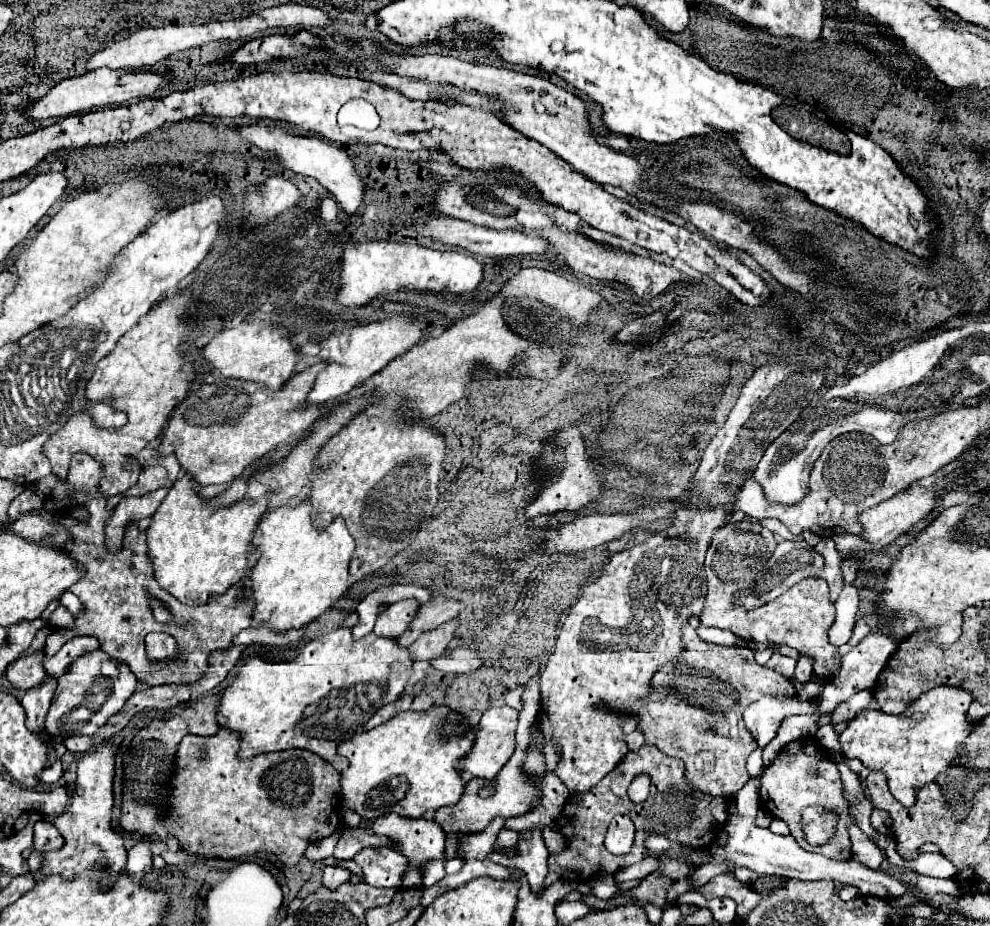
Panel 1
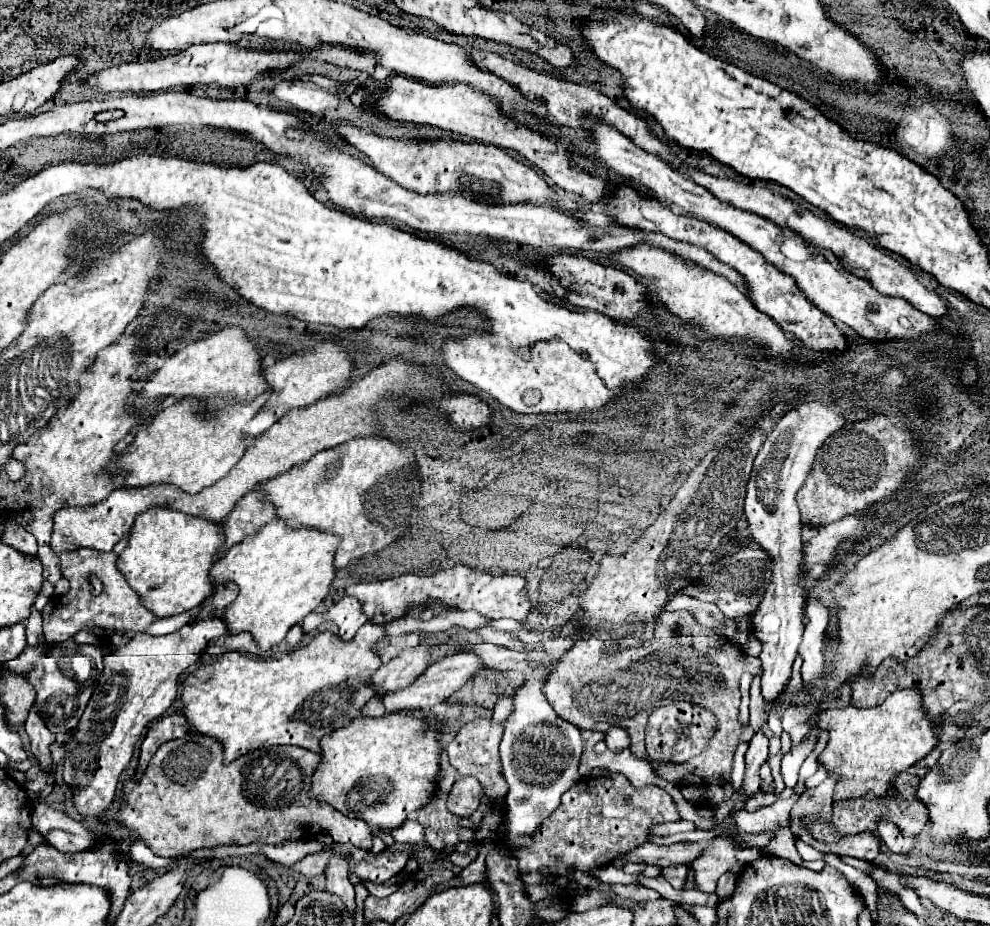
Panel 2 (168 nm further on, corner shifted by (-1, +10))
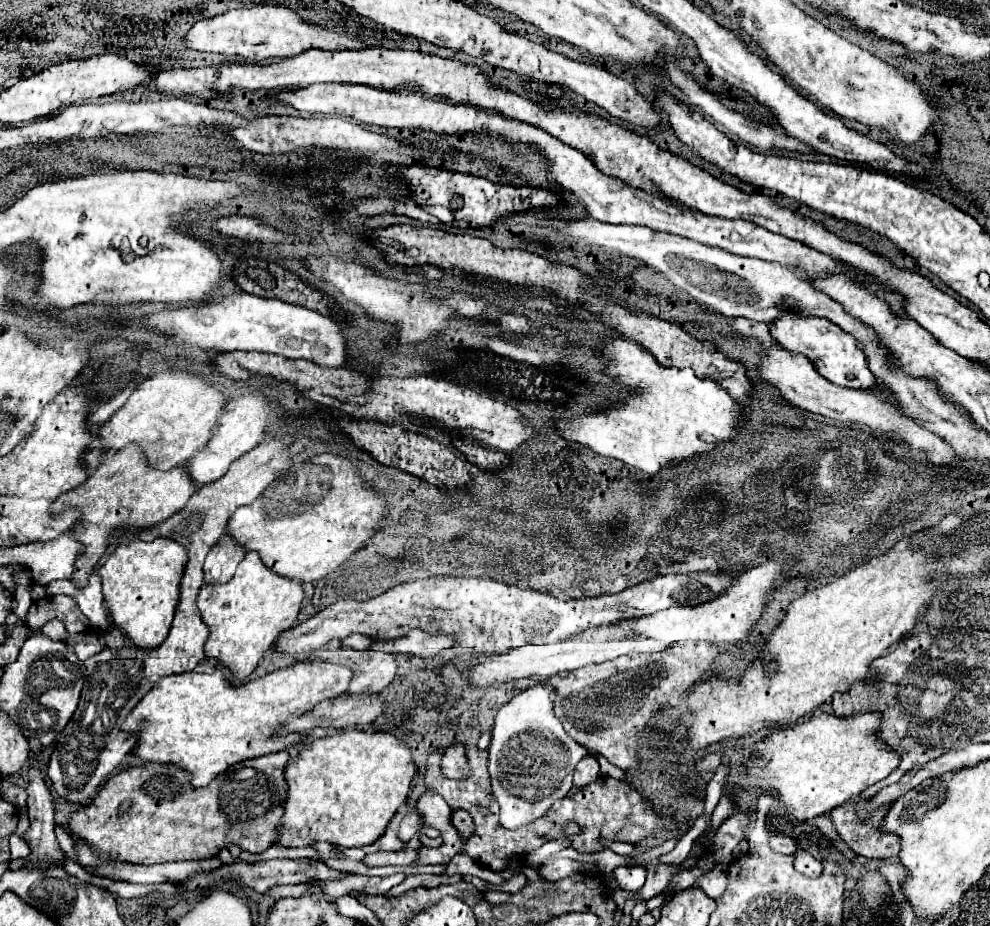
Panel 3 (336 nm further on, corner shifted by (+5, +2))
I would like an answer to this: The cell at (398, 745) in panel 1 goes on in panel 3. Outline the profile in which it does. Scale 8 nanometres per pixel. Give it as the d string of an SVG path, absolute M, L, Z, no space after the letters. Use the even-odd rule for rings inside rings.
M340 731L332 737L320 737L320 739L314 739L312 743L308 743L304 749L298 751L296 759L290 759L284 767L284 779L286 779L286 801L284 801L284 817L280 821L280 837L278 837L278 845L282 847L310 847L314 841L326 841L330 845L336 845L336 847L364 847L364 845L370 845L374 843L386 829L388 821L394 817L394 813L398 811L398 807L402 803L406 803L406 797L408 797L408 791L410 791L410 783L416 775L416 767L414 767L414 761L410 757L410 747L396 739L394 735L390 733L378 733L378 731Z

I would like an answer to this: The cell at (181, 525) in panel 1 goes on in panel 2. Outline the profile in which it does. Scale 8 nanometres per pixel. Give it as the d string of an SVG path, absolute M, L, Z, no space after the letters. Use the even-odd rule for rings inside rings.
M156 505L136 517L128 547L118 555L118 569L156 617L178 615L198 607L216 591L216 581L210 577L210 571L220 557L218 551L224 541L224 523L194 519L168 505Z

